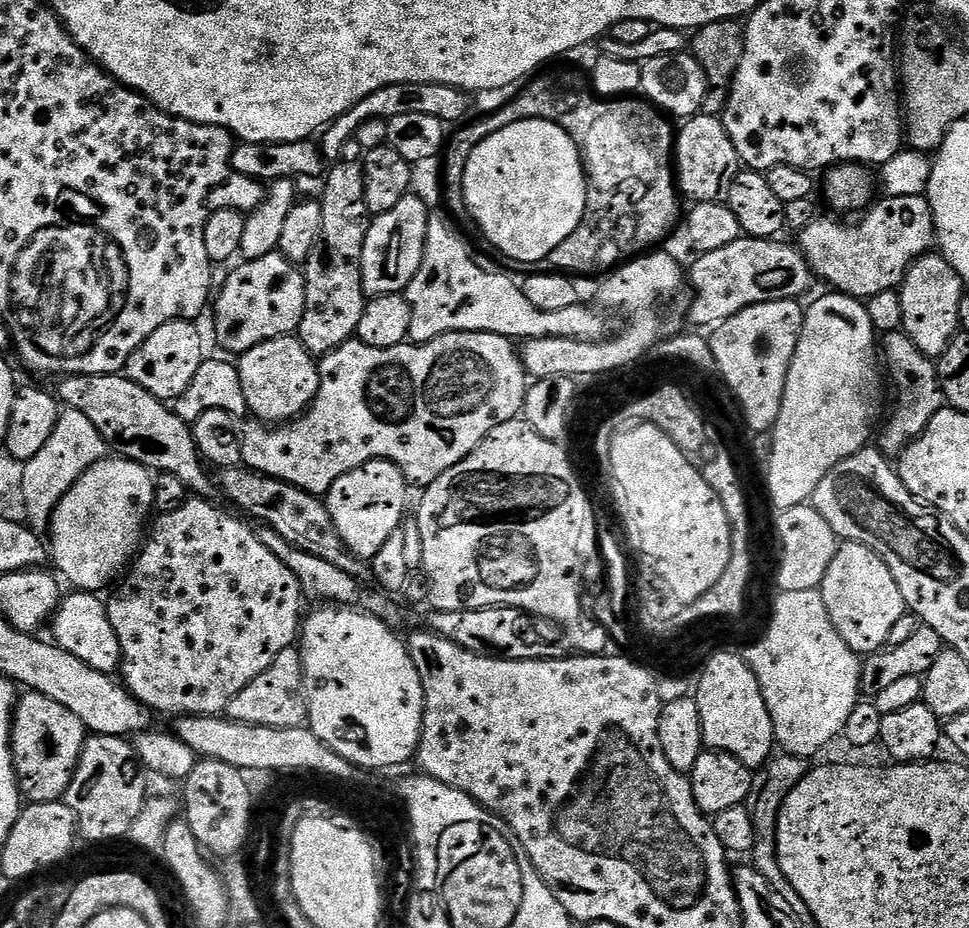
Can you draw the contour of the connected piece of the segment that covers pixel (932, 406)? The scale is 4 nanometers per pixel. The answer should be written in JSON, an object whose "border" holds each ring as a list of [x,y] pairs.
{"border":[[[904,331],[890,332],[883,337],[882,364],[886,369],[887,379],[888,376],[892,379],[897,392],[896,409],[880,436],[878,447],[885,456],[896,458],[910,441],[917,440],[926,430],[930,418],[934,418],[934,414],[938,414],[938,410],[945,407],[944,395],[940,389],[933,357],[922,354],[922,350],[914,346],[914,342]]]}

